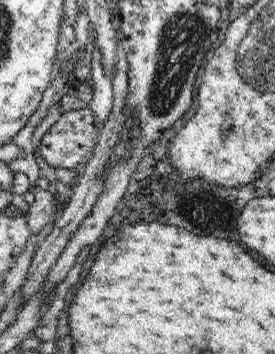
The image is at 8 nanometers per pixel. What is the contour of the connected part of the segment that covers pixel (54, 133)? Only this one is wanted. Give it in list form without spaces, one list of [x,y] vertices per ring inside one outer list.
[[[91,106],[64,112],[57,122],[45,133],[40,144],[40,153],[51,168],[75,168],[81,162],[88,162],[98,143],[97,125]]]

